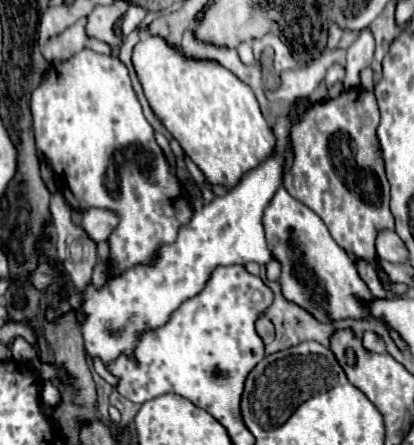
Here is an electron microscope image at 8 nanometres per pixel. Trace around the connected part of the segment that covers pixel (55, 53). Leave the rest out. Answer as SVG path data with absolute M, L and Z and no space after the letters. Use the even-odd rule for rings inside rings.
M86 18L78 20L76 24L72 24L70 28L66 28L66 32L62 32L60 36L50 38L48 46L44 48L44 56L48 62L62 62L70 56L74 56L76 52L80 52L84 46L94 48L96 52L102 54L110 54L110 46L106 42L98 42L98 40L90 40L86 36Z

